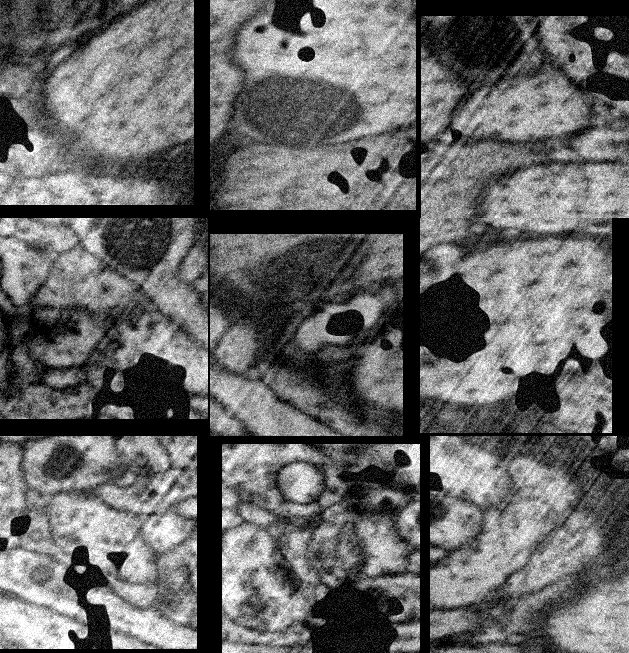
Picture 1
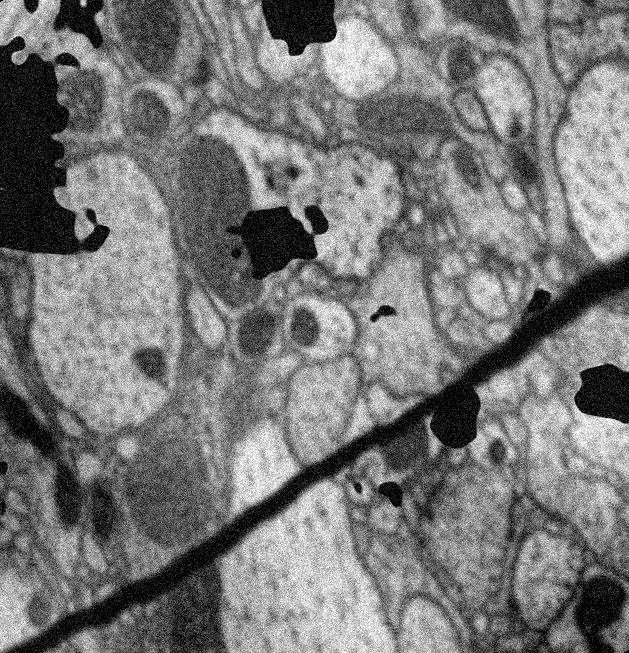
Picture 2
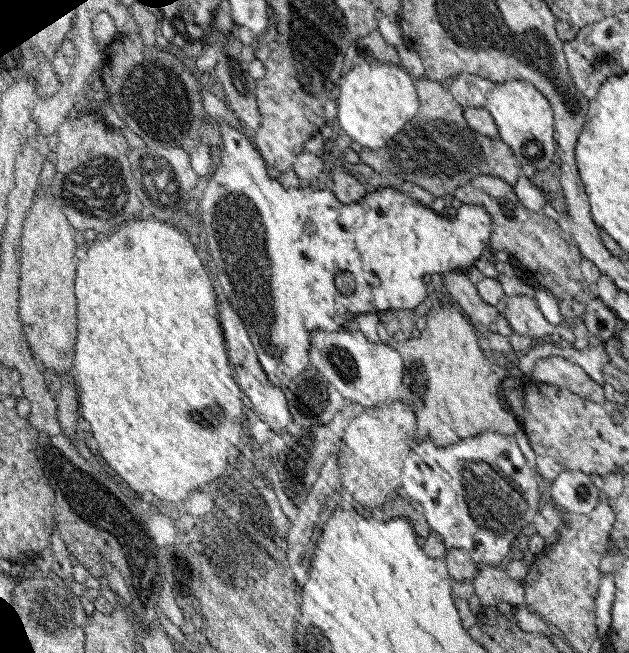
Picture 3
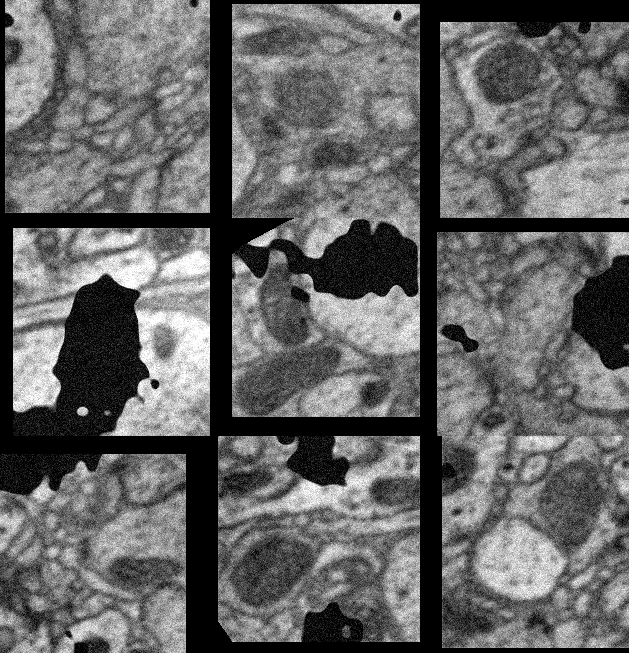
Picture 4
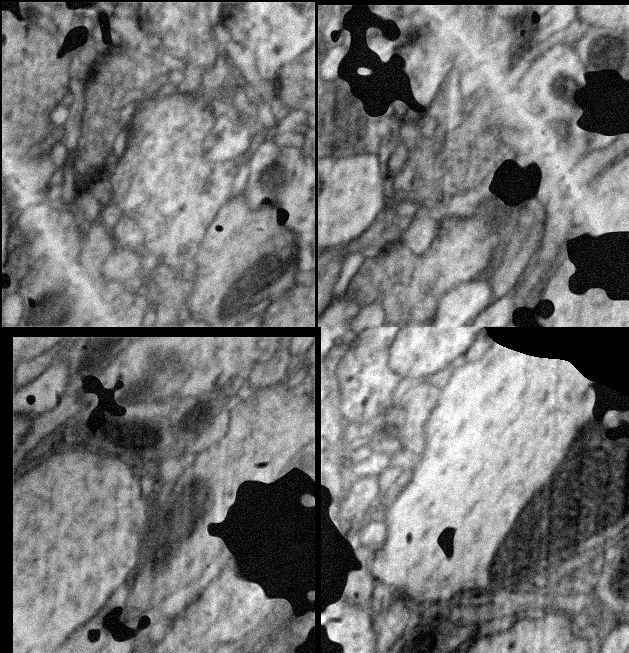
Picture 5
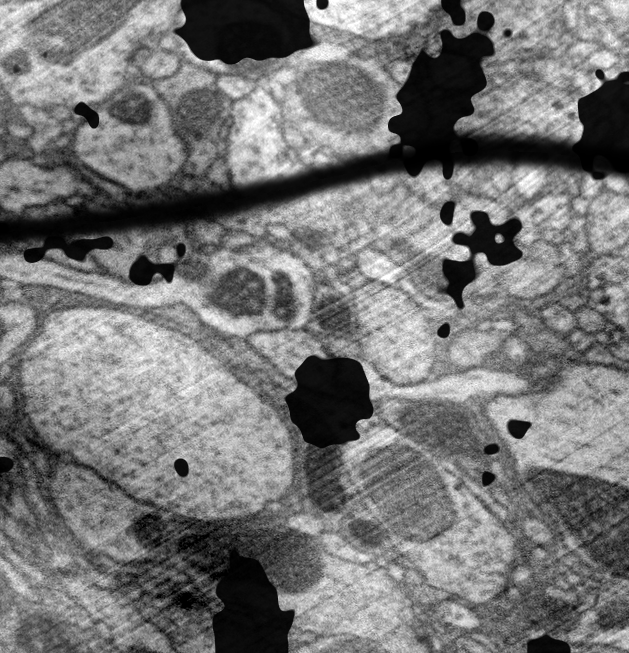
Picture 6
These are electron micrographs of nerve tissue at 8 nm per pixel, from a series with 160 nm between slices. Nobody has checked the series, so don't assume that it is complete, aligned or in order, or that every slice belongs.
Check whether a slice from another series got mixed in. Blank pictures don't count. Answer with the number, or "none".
1

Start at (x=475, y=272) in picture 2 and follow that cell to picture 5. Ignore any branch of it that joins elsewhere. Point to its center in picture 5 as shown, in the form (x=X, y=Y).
(x=121, y=267)

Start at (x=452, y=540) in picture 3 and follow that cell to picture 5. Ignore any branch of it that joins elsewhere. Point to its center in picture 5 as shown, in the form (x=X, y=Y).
(x=291, y=178)

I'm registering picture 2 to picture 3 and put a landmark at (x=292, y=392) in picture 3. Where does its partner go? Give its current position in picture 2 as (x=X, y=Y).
(x=235, y=330)

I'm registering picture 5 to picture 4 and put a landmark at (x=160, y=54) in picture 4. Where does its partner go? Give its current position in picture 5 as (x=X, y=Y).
(x=50, y=94)

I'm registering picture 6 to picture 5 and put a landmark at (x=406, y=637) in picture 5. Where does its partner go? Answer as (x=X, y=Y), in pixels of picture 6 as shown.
(x=431, y=407)

